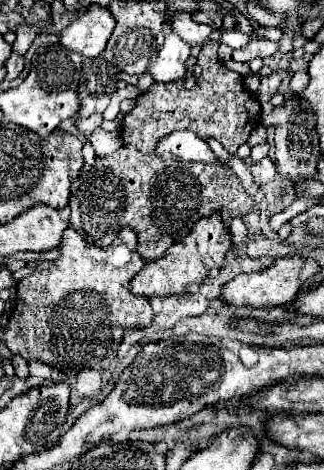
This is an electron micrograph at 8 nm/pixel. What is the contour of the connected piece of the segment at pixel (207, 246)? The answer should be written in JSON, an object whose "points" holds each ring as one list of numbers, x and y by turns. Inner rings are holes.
{"points":[[213,213,209,217,197,219,191,231,183,235,183,239,179,239,175,245,171,245,161,259,147,263,139,271,139,275,131,281,131,293,145,299,189,293,189,285,201,283,207,275,211,275,211,271,217,271,223,267,225,255,229,249,231,249,231,235,229,235,229,229,223,225,221,215]]}

